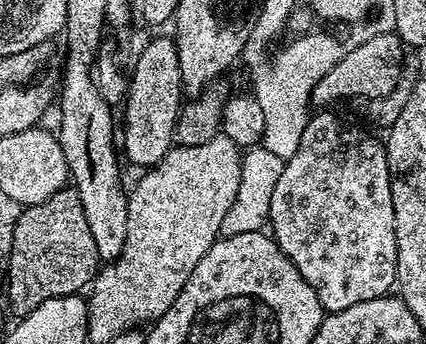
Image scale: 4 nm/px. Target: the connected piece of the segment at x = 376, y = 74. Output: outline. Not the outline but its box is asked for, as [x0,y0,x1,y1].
[311,32,405,107]

